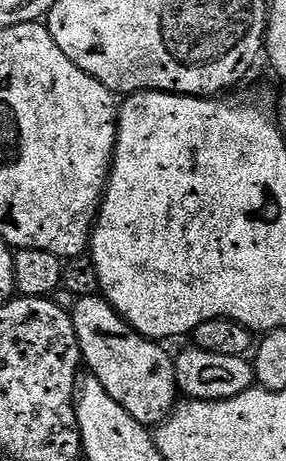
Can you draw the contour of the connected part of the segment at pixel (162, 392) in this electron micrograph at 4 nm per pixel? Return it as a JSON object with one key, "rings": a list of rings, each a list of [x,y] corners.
{"rings":[[[86,295],[78,300],[70,313],[78,331],[79,347],[83,350],[89,370],[102,375],[104,384],[118,385],[140,401],[150,405],[171,406],[178,397],[175,356],[172,353],[170,355],[157,340],[136,331],[124,333],[120,326],[124,319],[118,309],[105,296],[96,295]]]}

